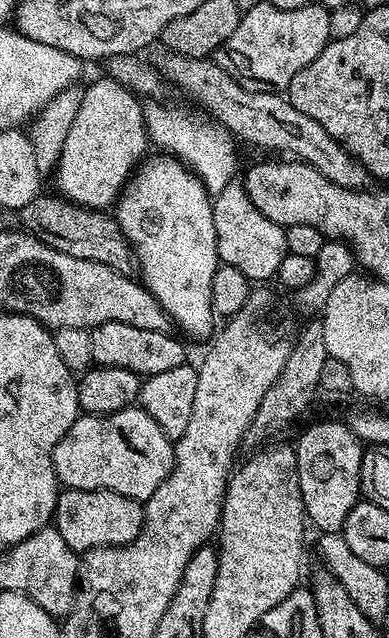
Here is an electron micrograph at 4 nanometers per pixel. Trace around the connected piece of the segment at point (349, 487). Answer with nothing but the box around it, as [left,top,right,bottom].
[294,420,365,534]

